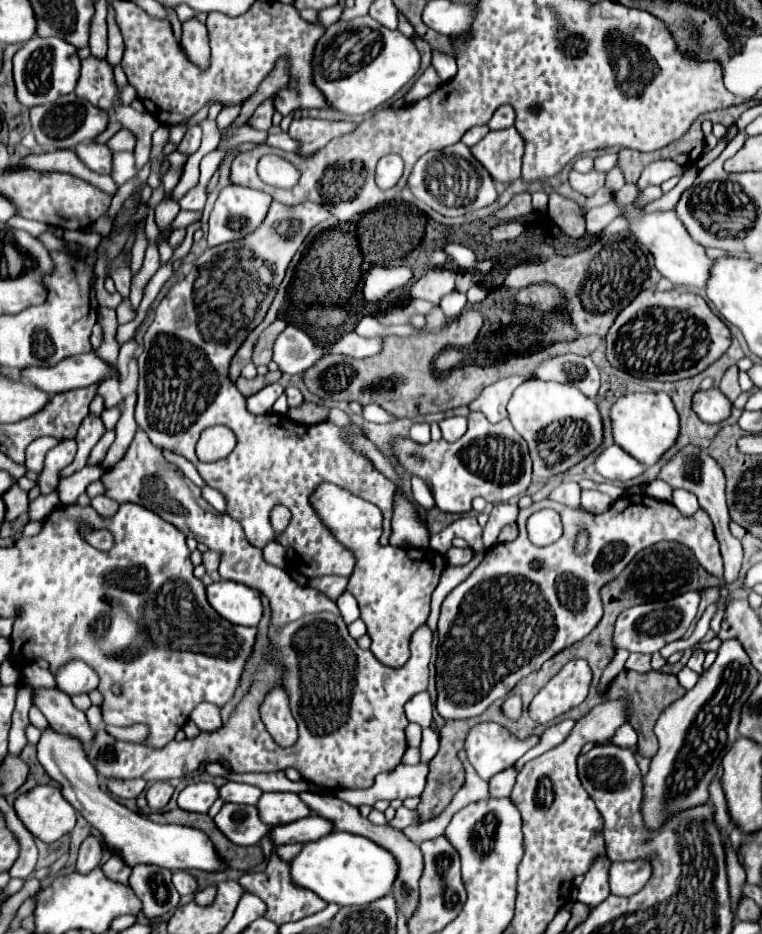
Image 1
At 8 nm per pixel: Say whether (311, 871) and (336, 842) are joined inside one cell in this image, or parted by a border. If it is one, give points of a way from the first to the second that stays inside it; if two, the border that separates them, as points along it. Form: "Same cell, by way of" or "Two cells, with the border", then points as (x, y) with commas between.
Same cell, by way of (319, 855)

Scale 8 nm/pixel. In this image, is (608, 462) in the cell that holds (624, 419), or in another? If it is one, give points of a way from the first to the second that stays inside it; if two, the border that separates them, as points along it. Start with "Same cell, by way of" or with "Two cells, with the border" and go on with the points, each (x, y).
Two cells, with the border (615, 444), (620, 445), (629, 455), (632, 455), (632, 458), (638, 459), (638, 462), (646, 465), (646, 468)

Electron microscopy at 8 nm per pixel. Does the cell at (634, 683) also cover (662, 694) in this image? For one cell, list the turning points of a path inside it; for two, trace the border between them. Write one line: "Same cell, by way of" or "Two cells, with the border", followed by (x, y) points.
Same cell, by way of (648, 690)

